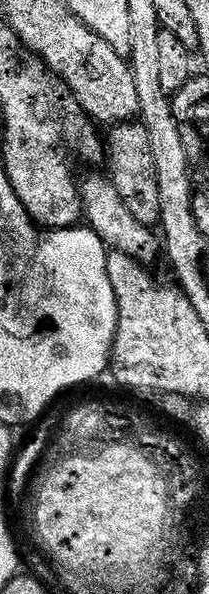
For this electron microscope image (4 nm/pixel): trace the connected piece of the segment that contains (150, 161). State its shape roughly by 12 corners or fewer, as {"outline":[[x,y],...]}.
{"outline":[[140,121],[108,127],[107,177],[127,212],[161,221],[151,136]]}

